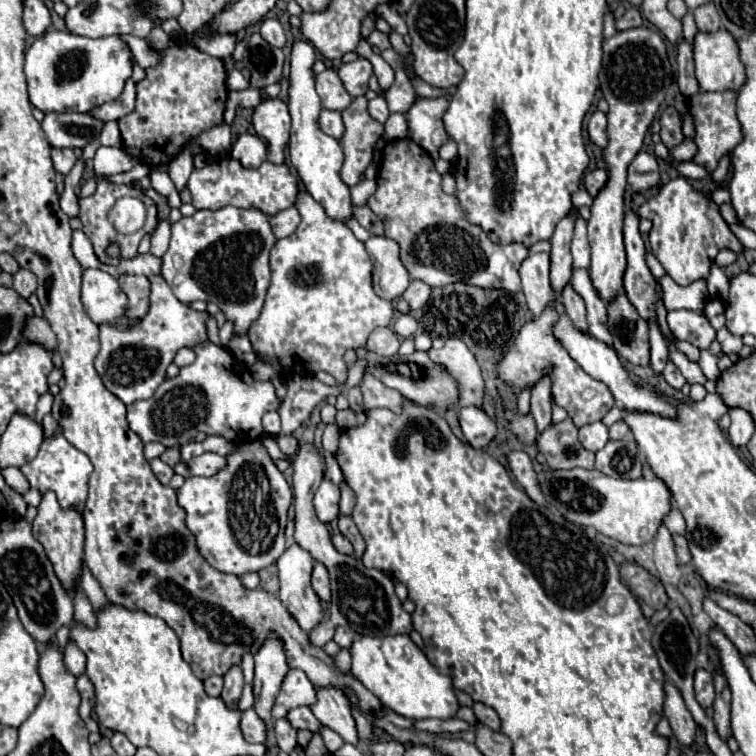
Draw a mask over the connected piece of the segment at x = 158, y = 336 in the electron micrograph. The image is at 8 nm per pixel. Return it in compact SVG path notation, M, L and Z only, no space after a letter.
M152 276L150 312L136 324L120 330L112 324L100 324L100 352L96 356L96 370L104 386L116 394L124 404L148 400L166 378L166 368L174 360L176 352L184 346L196 346L208 340L206 320L208 312L192 310L182 304L162 276Z

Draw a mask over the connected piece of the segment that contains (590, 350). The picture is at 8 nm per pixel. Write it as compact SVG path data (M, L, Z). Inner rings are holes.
M556 302L556 310L558 310L558 314L560 314L558 324L554 326L556 338L560 338L560 342L562 342L562 344L566 346L566 350L568 350L568 354L570 354L592 378L604 382L604 384L610 388L610 392L612 392L614 398L616 398L616 406L618 406L620 410L652 412L652 414L664 414L664 416L668 416L668 418L676 416L674 406L670 406L666 400L662 400L656 392L652 392L648 386L638 388L638 386L634 384L632 374L630 374L626 368L622 368L622 364L620 364L616 352L614 352L608 344L604 344L604 342L600 342L600 340L596 340L596 338L592 338L592 336L586 336L586 334L582 334L582 332L578 332L578 330L572 326L572 322L570 322L570 318L566 316L566 310L564 310L564 306L562 306L560 302Z

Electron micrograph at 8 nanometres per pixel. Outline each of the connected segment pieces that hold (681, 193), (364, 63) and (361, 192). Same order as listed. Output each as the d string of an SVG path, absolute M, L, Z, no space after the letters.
M682 176L662 186L658 194L640 208L640 218L652 220L648 238L652 254L656 254L668 276L680 286L688 286L698 278L708 278L710 266L722 248L742 252L742 244L720 216L718 204L696 192Z
M358 58L350 64L342 64L338 76L350 96L364 96L368 90L368 78L372 76L372 64L366 58Z
M362 180L362 182L358 182L356 186L352 186L350 188L350 196L352 196L352 202L356 204L356 206L362 206L362 204L366 204L366 200L374 194L374 190L376 190L376 182L374 180Z

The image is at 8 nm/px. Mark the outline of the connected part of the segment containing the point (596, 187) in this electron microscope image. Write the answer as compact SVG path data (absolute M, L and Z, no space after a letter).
M592 170L588 174L584 174L584 186L588 190L590 196L596 196L600 192L600 188L604 186L604 182L608 180L606 170Z

